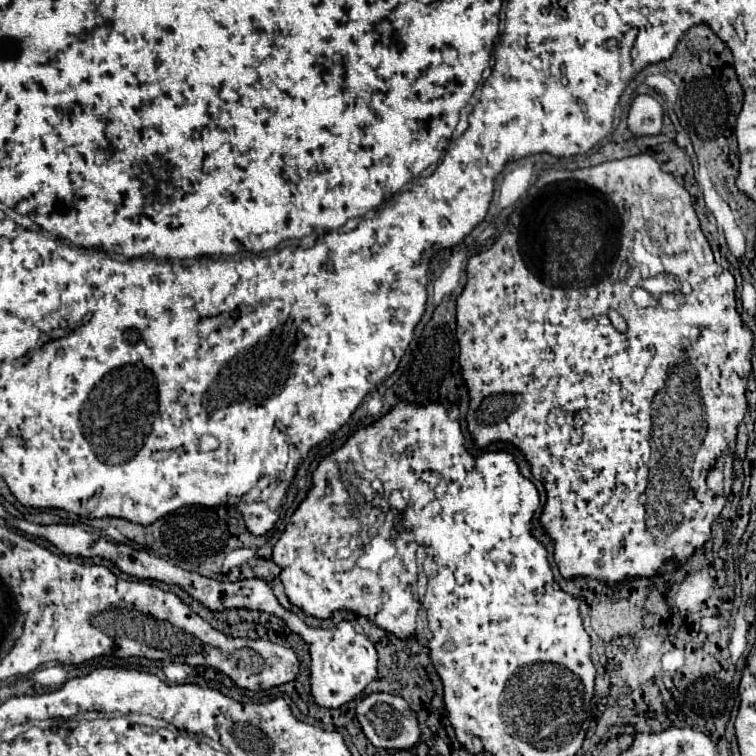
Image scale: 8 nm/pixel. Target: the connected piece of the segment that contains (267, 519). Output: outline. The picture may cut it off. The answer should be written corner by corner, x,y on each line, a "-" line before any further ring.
257,502
257,504
240,503
237,506
241,512
247,529
255,536
263,536
273,528
277,522
277,514
267,506
267,502

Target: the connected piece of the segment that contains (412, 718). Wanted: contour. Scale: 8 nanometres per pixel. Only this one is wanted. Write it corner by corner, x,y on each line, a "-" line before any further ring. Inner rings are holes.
385,692
365,696
357,704
357,720
359,720
367,740
373,746
377,746
377,748
385,748
385,750
411,750
417,744
419,736
421,736
417,716
415,716
411,706
401,696
393,696
393,694
385,694

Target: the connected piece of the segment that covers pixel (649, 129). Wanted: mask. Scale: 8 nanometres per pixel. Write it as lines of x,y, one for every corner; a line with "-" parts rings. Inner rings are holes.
643,94
631,104
627,126
633,136
657,136
663,128
663,108
657,100

